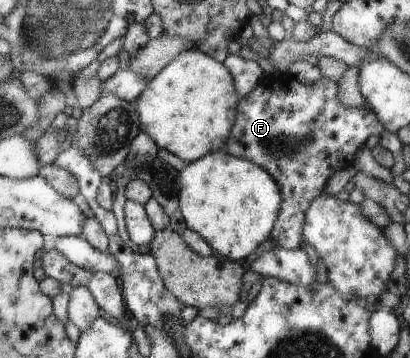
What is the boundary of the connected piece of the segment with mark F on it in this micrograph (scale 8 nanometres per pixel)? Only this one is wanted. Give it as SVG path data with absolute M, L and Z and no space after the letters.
M289 73L265 75L257 87L241 99L235 114L235 124L231 128L231 136L224 148L225 152L241 159L247 159L256 166L267 170L281 192L282 205L271 238L276 248L297 249L301 247L305 212L311 202L322 194L330 178L337 171L350 168L354 164L357 150L364 146L370 136L382 138L386 129L378 117L365 108L345 108L337 98L338 84L321 78L313 84L303 84Z

